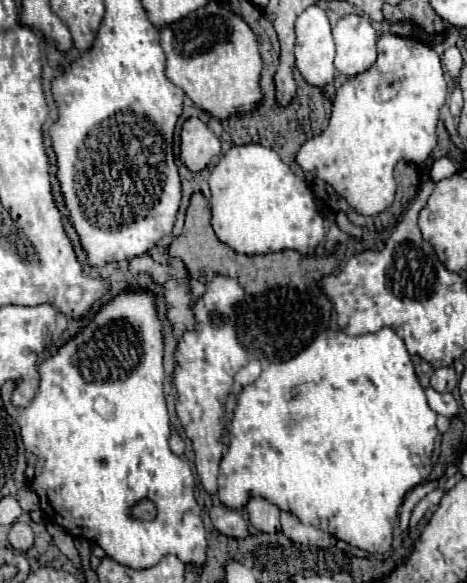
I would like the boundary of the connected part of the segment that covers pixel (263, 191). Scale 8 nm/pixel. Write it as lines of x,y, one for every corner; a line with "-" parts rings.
240,145
232,147
214,167
208,177
210,183
210,207
212,207
212,227
222,243
232,247
236,253
258,255
274,253
278,249
296,249
300,253
312,253
324,239
324,221
314,203
314,193
308,183
294,175
294,171
274,153
274,149
264,145

